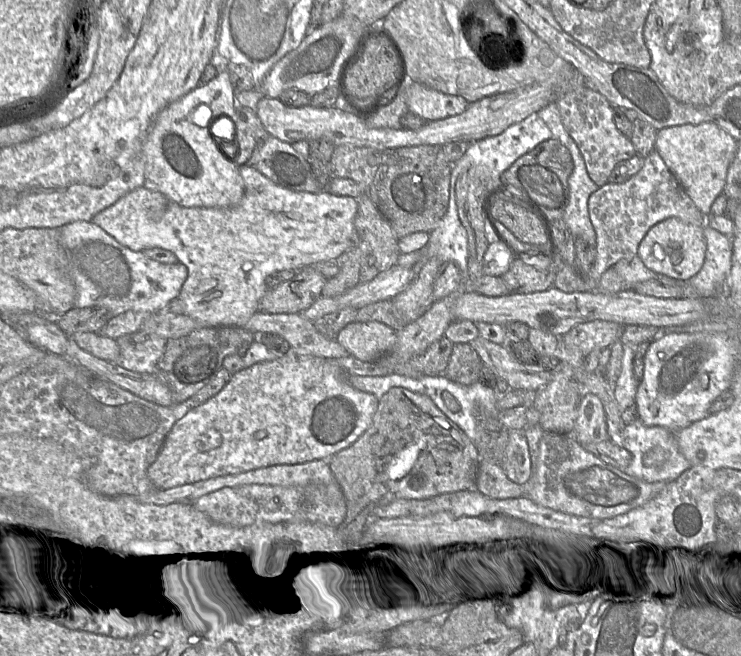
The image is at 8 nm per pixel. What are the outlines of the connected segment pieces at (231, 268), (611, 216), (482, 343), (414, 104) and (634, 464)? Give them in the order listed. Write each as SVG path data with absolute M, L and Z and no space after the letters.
M247 164L239 166L239 172L243 179L243 192L239 202L226 208L204 208L204 207L184 207L167 198L164 194L154 189L152 186L142 186L136 188L111 206L97 213L92 221L99 225L108 234L114 237L122 245L133 251L143 251L148 248L159 247L171 251L178 262L187 268L187 278L178 298L184 305L184 312L206 328L215 327L239 327L243 328L249 319L258 312L259 303L268 292L265 279L272 273L278 271L300 270L320 262L329 262L337 259L341 254L358 245L358 234L354 225L354 219L358 209L356 198L350 196L336 196L327 191L321 193L309 193L304 191L293 191L272 182L261 174L255 167Z
M656 149L644 158L642 169L630 179L623 183L607 182L592 193L588 209L596 233L596 259L586 275L581 275L574 266L562 262L553 283L553 287L562 292L595 290L608 268L622 259L637 255L639 244L648 230L661 221L675 217L692 225L705 226L707 220Z
M477 337L470 343L481 361L504 379L511 388L536 391L547 384L552 371L517 361L507 345L499 345Z
M408 76L398 95L405 101L409 112L420 116L427 122L460 114L470 104L461 96L439 92L409 80Z
M639 417L624 427L621 446L631 453L631 462L624 473L647 482L671 482L691 467L680 452L672 431L660 426L647 426Z

